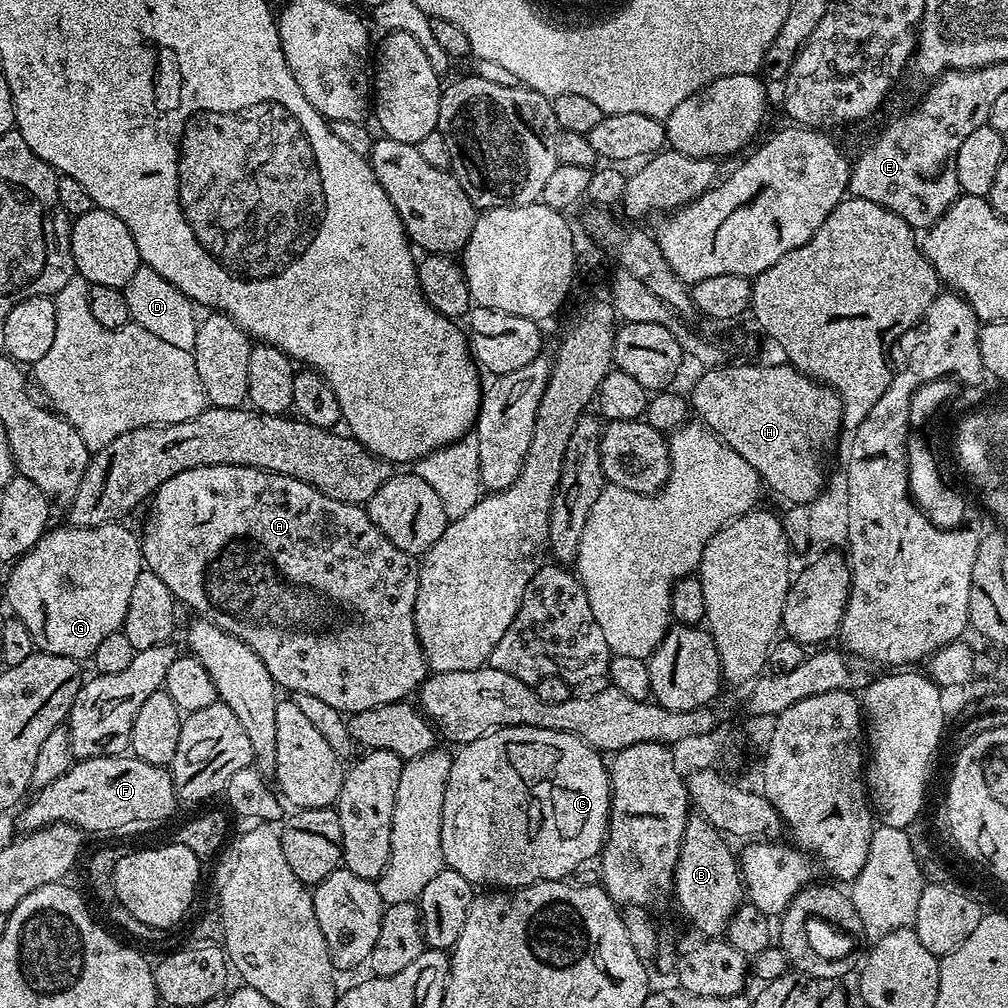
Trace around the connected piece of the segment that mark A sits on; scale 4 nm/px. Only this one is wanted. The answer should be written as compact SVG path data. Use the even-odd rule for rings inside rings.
M215 464L214 466L198 466L190 470L182 470L182 474L174 474L166 482L162 482L151 497L152 517L142 531L142 551L147 571L158 574L162 582L172 591L181 605L196 611L197 617L210 621L214 626L226 630L231 636L237 636L243 644L250 646L258 658L262 658L262 666L270 670L272 680L285 693L314 694L321 702L334 706L341 714L351 714L377 708L383 704L399 704L407 701L408 696L417 691L424 679L430 674L424 652L420 649L420 639L416 637L416 619L414 618L414 602L418 594L417 561L408 556L390 538L386 538L372 524L367 511L361 505L340 502L334 498L326 498L322 490L302 482L298 478L283 476L277 472L264 472L261 468L247 468L233 464Z

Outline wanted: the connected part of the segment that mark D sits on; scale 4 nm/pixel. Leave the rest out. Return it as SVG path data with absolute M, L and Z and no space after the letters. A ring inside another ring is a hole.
M142 264L138 270L134 272L134 276L130 278L130 282L122 290L126 298L127 306L130 309L131 321L139 325L140 328L150 331L160 341L164 341L175 346L180 350L192 352L195 349L197 342L197 326L198 316L195 316L195 305L188 296L178 291L174 285L168 280L162 278L160 274L152 267Z

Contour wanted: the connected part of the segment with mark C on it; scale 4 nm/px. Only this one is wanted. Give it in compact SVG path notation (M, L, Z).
M534 726L497 728L495 732L488 732L482 738L463 745L453 755L450 774L446 778L446 798L442 798L444 863L447 867L458 870L458 874L462 874L462 878L466 878L472 885L488 884L484 886L491 886L496 890L525 888L528 884L537 884L539 880L563 880L571 877L571 872L579 864L584 864L587 860L595 861L599 857L604 846L604 837L608 835L608 811L611 805L612 784L608 781L605 757L585 740L580 740L574 734L558 730L538 730Z

